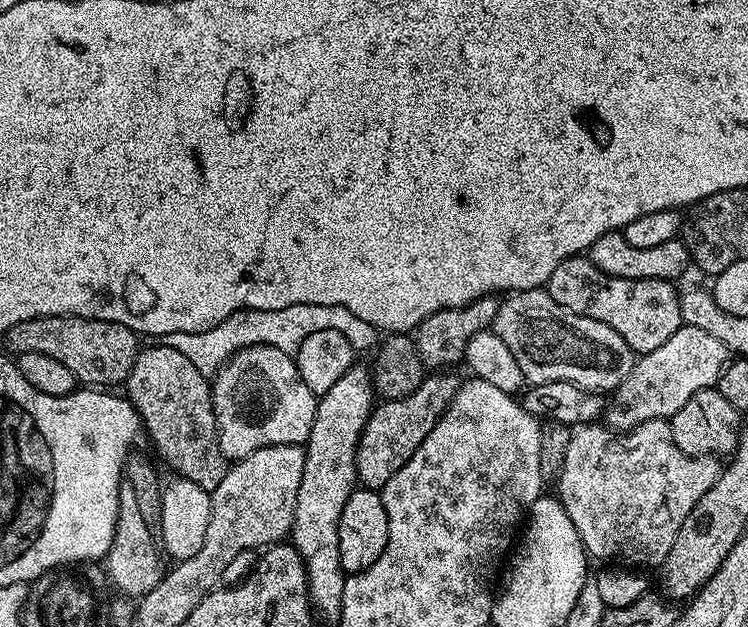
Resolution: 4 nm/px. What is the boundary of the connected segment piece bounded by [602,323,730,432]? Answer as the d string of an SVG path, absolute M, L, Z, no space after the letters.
M681 323L680 329L670 334L658 350L645 352L637 359L631 374L611 393L603 423L613 432L629 432L642 422L668 420L678 414L698 390L716 387L722 370L729 364L728 348L722 346L718 338L706 334L706 330L698 330L698 326Z

